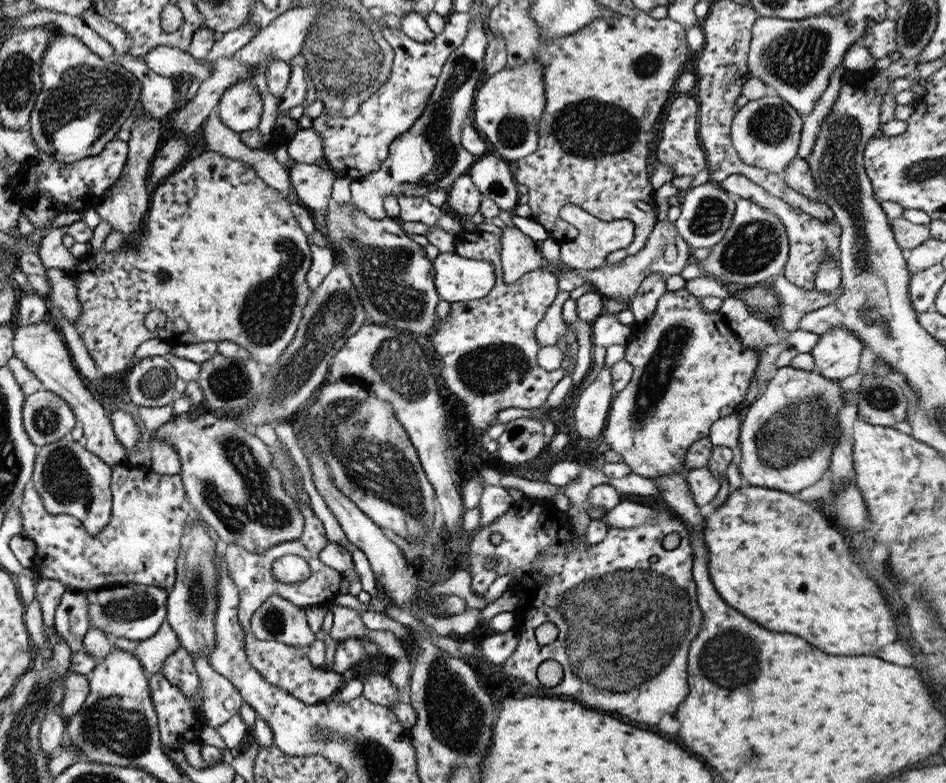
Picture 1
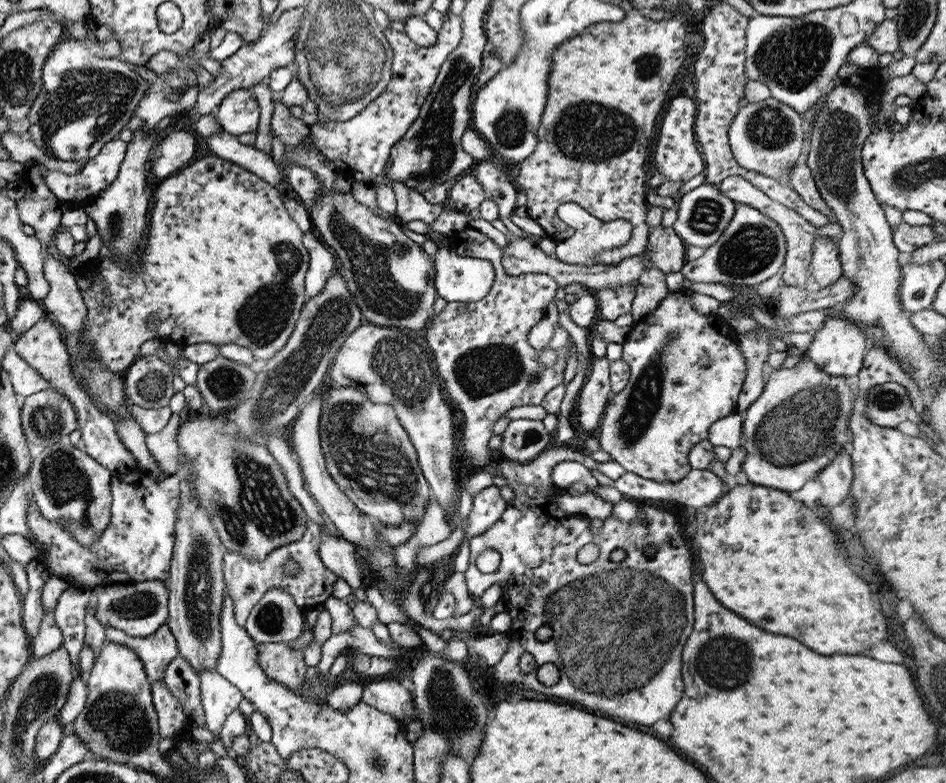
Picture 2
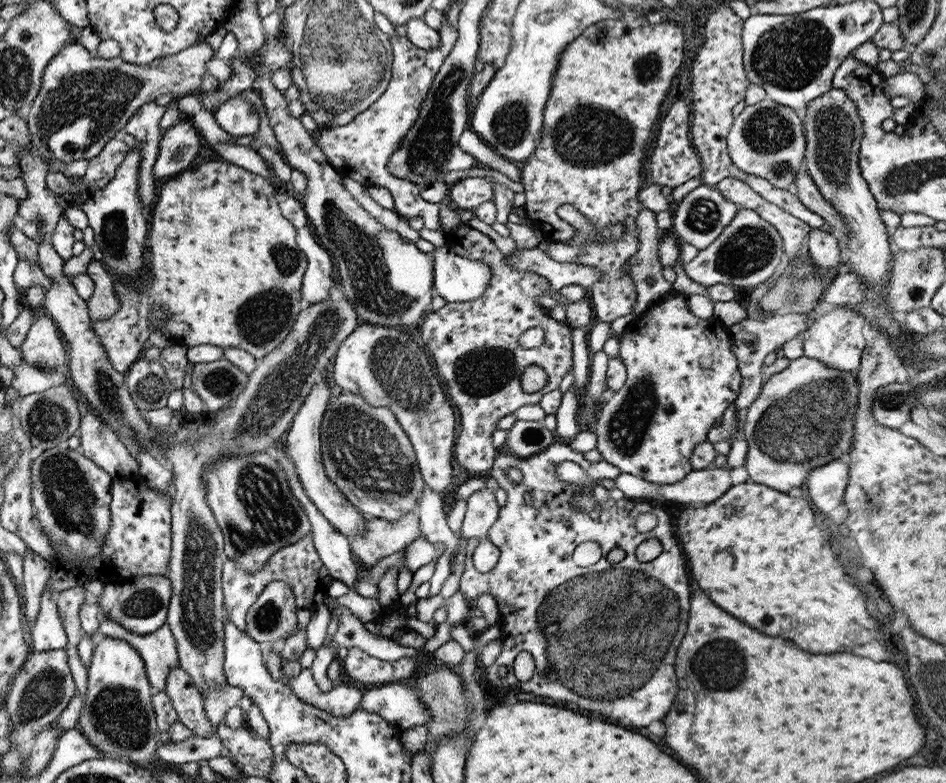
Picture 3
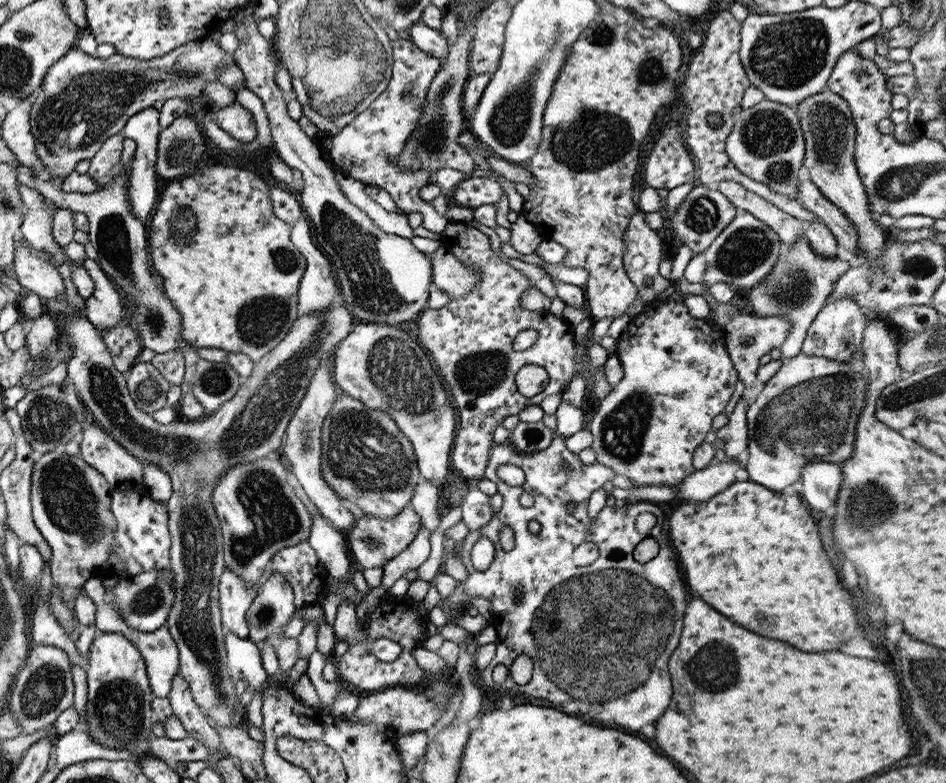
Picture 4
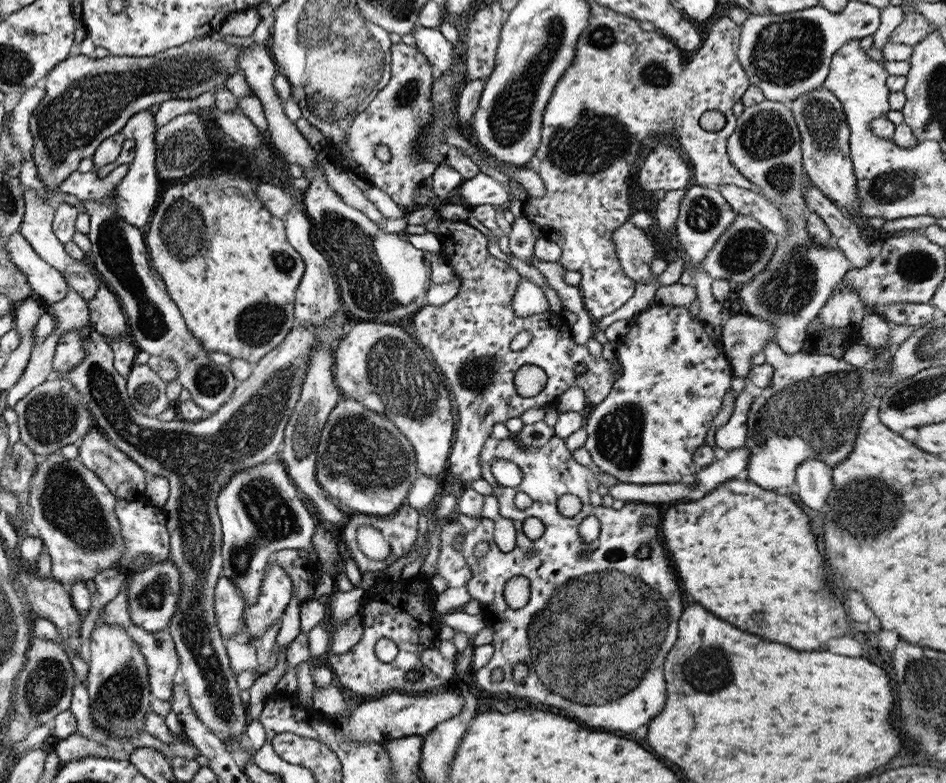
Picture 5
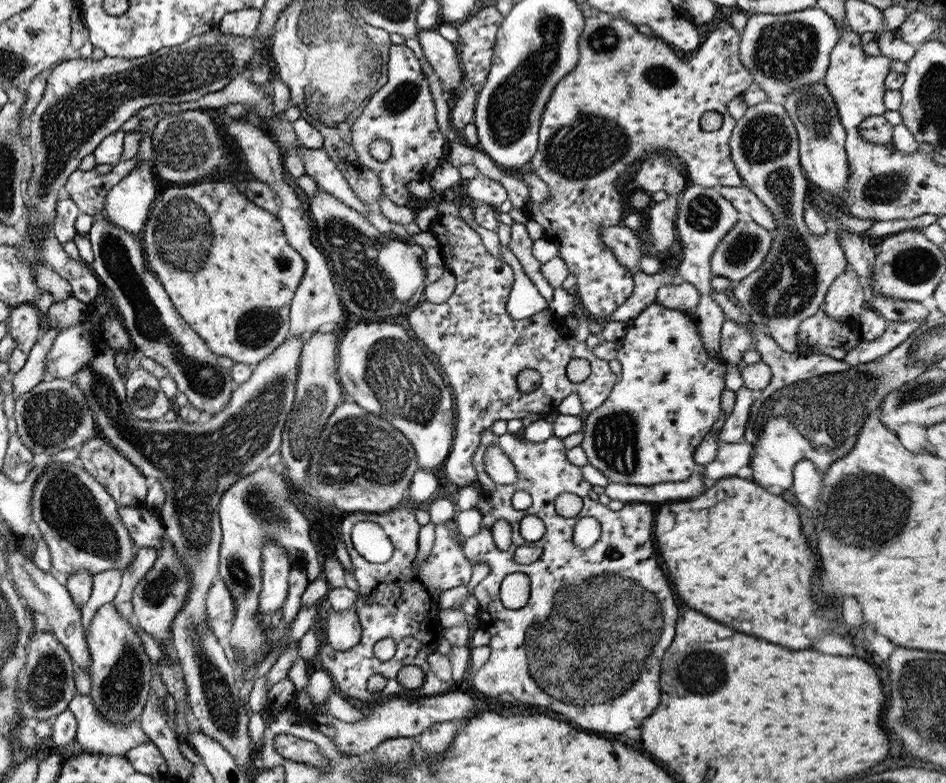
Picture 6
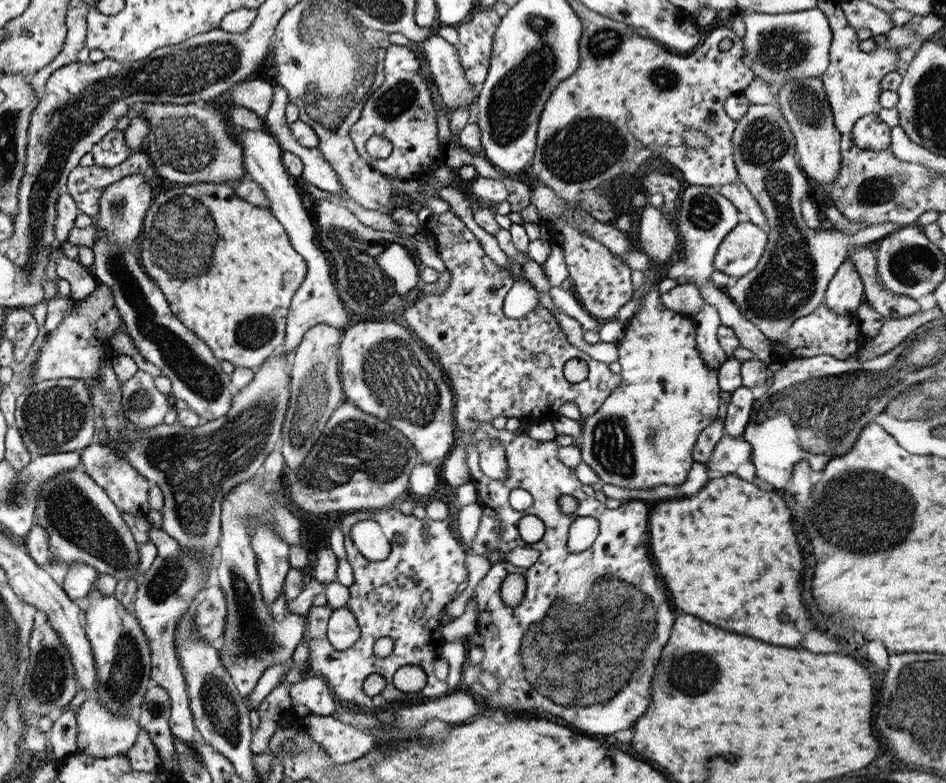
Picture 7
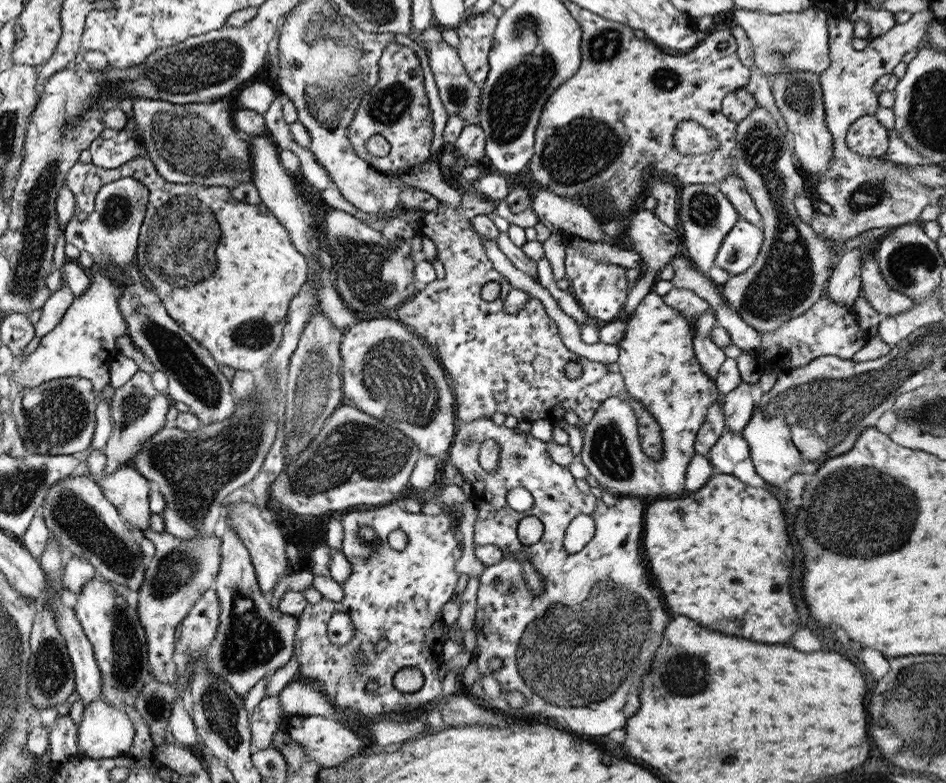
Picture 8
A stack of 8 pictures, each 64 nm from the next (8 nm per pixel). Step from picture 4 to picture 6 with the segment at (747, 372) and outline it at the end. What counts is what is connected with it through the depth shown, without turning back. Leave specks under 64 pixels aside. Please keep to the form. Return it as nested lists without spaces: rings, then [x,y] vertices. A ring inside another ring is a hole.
[[[726,320],[720,328],[719,341],[720,360],[727,365],[741,367],[746,364],[741,360],[741,354],[749,348],[754,348],[752,332],[743,324]]]

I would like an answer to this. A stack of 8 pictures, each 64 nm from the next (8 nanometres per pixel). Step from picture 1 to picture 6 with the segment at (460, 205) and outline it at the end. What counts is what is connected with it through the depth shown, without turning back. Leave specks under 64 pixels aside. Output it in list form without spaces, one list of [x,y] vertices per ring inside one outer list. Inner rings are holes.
[[[477,172],[473,178],[467,179],[465,194],[478,205],[491,205],[497,209],[506,199],[506,190],[496,180],[490,179],[483,173]]]

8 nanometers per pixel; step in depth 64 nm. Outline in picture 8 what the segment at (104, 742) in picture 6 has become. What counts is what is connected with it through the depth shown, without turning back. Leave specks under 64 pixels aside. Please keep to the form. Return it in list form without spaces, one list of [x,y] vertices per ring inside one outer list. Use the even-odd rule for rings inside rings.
[[[101,700],[84,706],[80,721],[76,726],[78,754],[91,759],[127,756],[133,737],[133,723],[123,710],[107,705]]]

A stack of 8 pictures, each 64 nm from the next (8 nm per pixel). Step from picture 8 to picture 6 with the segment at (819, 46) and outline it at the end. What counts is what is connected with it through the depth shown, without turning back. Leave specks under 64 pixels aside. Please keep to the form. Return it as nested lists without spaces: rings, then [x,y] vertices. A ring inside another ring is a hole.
[[[806,8],[781,15],[747,14],[740,32],[738,57],[768,98],[787,97],[791,91],[819,83],[825,77],[828,56],[839,40],[840,30],[823,10]]]

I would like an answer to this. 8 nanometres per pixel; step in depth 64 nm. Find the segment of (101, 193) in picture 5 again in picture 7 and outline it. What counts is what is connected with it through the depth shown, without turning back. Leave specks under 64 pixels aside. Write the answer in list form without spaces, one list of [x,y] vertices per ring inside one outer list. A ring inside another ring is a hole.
[[[137,150],[137,152],[131,154],[127,160],[123,160],[121,164],[107,169],[105,167],[99,167],[95,164],[91,166],[75,166],[71,172],[69,172],[66,178],[66,193],[75,201],[76,208],[82,214],[87,214],[91,218],[96,216],[96,203],[97,199],[104,188],[119,180],[123,177],[128,177],[130,174],[143,175],[146,183],[152,190],[152,201],[149,204],[149,209],[145,213],[141,232],[137,238],[135,248],[137,251],[138,262],[142,266],[142,269],[146,272],[146,275],[155,281],[155,284],[161,289],[164,297],[167,300],[168,307],[171,312],[183,323],[185,328],[188,328],[197,338],[200,338],[211,350],[213,357],[217,361],[225,360],[230,362],[234,368],[243,367],[255,370],[263,361],[267,360],[272,354],[278,351],[284,343],[286,314],[288,306],[290,305],[291,297],[297,290],[297,287],[301,284],[303,277],[306,273],[306,264],[303,257],[297,254],[288,241],[284,228],[281,224],[271,215],[269,209],[260,209],[257,206],[248,204],[245,200],[237,197],[233,193],[231,184],[215,184],[215,183],[199,183],[193,184],[193,186],[173,186],[167,190],[167,186],[163,182],[159,182],[156,171],[150,164],[150,159],[143,153]]]

